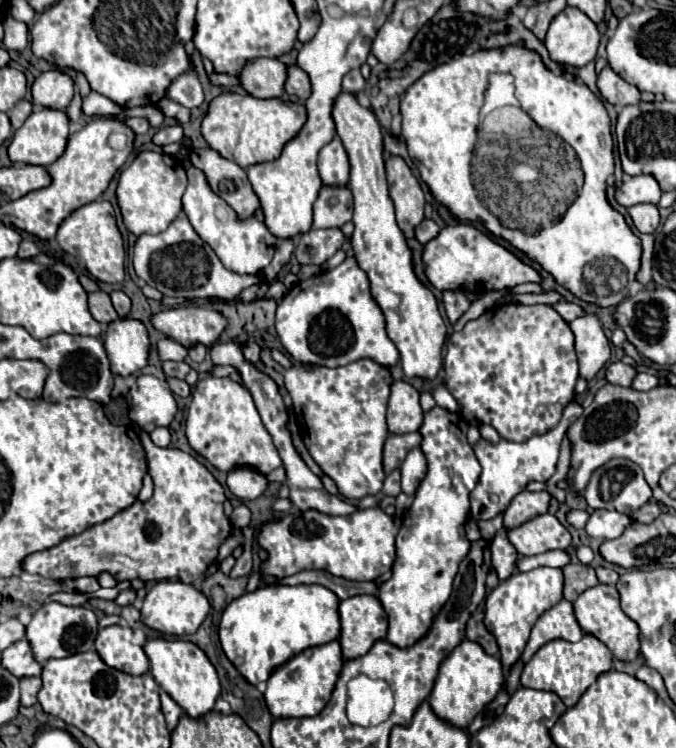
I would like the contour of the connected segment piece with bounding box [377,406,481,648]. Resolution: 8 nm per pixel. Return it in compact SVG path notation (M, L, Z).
M435 406L425 414L423 426L419 428L423 436L421 450L427 458L429 472L401 522L393 574L379 586L377 594L389 616L387 640L399 648L415 644L429 632L429 624L445 600L449 600L457 568L471 548L465 536L465 522L469 516L469 494L481 476L481 466L459 422L459 414Z

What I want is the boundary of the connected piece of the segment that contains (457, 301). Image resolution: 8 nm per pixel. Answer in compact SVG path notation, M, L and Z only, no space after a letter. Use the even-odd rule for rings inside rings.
M453 290L453 292L443 292L443 304L445 304L445 312L447 318L455 324L463 312L469 308L469 302L465 298L465 294L461 290Z

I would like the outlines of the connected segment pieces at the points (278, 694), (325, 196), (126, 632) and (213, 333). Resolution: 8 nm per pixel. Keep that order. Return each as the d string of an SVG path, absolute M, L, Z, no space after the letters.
M337 640L307 648L279 666L267 680L265 702L275 718L307 718L317 716L331 698L339 672L343 668L343 654Z
M323 186L315 202L313 228L341 228L351 220L353 194L349 188Z
M109 626L99 630L95 638L95 650L101 660L125 674L145 674L149 672L149 660L141 646L131 642L133 630L125 626Z
M185 306L185 308L169 308L169 310L153 314L151 324L161 334L173 338L175 342L179 342L185 348L191 348L195 344L203 344L203 346L215 344L227 326L227 318L223 314L219 314L217 310L213 310L211 306Z

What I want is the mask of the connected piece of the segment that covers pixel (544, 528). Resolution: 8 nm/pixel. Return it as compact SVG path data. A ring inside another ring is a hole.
M539 514L513 530L509 528L507 540L521 556L533 556L555 548L569 548L571 534L553 514Z

